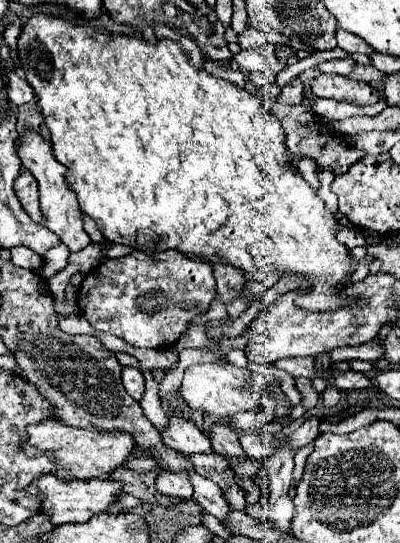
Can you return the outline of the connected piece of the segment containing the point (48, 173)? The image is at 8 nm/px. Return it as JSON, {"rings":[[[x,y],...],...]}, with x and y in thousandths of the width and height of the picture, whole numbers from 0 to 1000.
{"rings":[[[60,238],[55,249],[45,252],[40,263],[40,278],[45,289],[55,297],[55,308],[70,311],[90,333],[95,333],[95,348],[100,348],[100,385],[110,392],[115,418],[125,425],[135,425],[150,444],[175,459],[175,462],[200,462],[225,448],[220,429],[205,422],[205,403],[200,403],[200,381],[195,381],[195,363],[190,352],[175,348],[175,341],[165,337],[165,319],[170,308],[160,308],[155,300],[145,300],[145,293],[130,282],[130,267],[120,256],[105,252],[105,245],[95,245],[90,238]]]}

